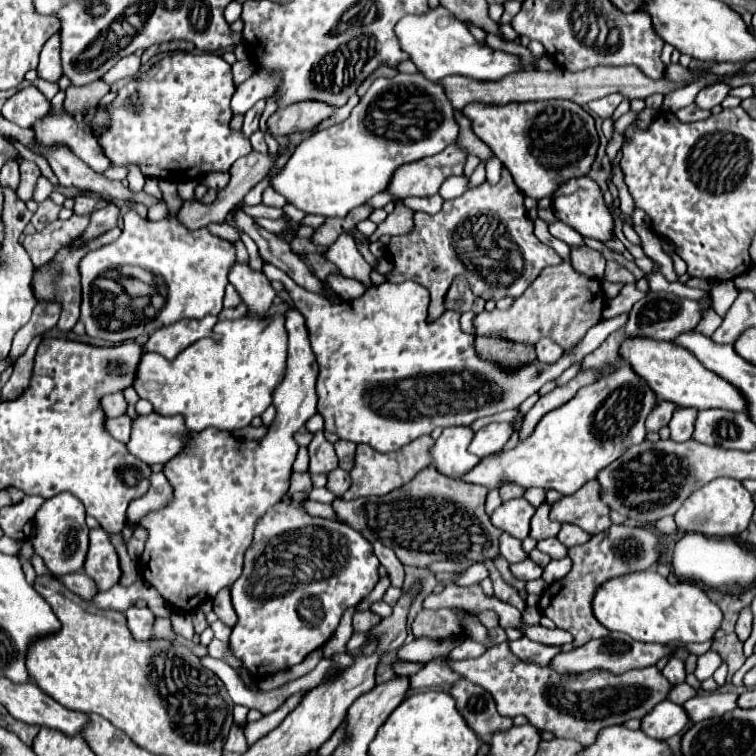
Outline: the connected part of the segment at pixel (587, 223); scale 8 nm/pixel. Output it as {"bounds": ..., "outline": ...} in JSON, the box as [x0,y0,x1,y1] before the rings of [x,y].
{"bounds":[552,176,614,242],"outline":[[[580,176],[580,178],[570,178],[564,182],[564,186],[560,186],[554,196],[552,196],[552,208],[554,214],[560,222],[572,226],[576,232],[580,232],[582,236],[588,238],[596,238],[600,242],[606,242],[612,238],[612,230],[614,230],[614,220],[604,204],[600,186],[590,178],[590,176]]]}

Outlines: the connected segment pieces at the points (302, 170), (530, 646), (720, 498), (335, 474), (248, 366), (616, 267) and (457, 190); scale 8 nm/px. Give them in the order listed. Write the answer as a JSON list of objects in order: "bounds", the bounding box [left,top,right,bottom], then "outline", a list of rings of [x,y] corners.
[{"bounds":[272,72,458,218],"outline":[[[398,72],[394,78],[376,78],[348,120],[304,140],[284,170],[272,178],[272,186],[308,214],[344,218],[352,208],[384,192],[396,168],[434,156],[456,140],[458,122],[442,84],[426,80],[422,72]]]},{"bounds":[510,638,562,666],"outline":[[[522,638],[516,642],[510,642],[510,650],[516,658],[524,660],[524,662],[536,662],[540,666],[548,666],[550,660],[562,652],[560,646],[546,646],[546,644],[538,644],[532,642],[530,638]]]},{"bounds":[674,478,754,536],"outline":[[[716,478],[716,482],[710,482],[708,486],[702,486],[696,490],[696,494],[690,494],[680,510],[674,514],[678,532],[682,534],[704,534],[704,536],[738,536],[742,534],[754,512],[754,500],[752,494],[734,478]]]},{"bounds":[326,468,350,496],"outline":[[[336,468],[332,470],[332,474],[328,474],[328,484],[326,488],[330,492],[334,492],[336,496],[342,496],[348,488],[350,488],[350,474],[344,472],[342,468]]]},{"bounds":[134,312,288,432],"outline":[[[282,312],[264,318],[222,320],[212,332],[216,338],[200,338],[172,362],[160,354],[146,352],[134,382],[134,390],[154,404],[154,412],[164,416],[182,414],[192,432],[202,432],[210,426],[232,432],[248,426],[254,416],[260,416],[272,404],[272,390],[284,376],[288,332]]]},{"bounds":[604,260,636,284],"outline":[[[610,260],[610,262],[606,264],[604,280],[608,280],[608,282],[624,282],[624,284],[632,284],[632,282],[636,282],[636,278],[634,278],[624,266],[620,266],[620,264],[614,262],[614,260]]]},{"bounds":[439,176,468,200],"outline":[[[462,176],[448,177],[439,189],[439,194],[444,200],[461,196],[467,190],[468,178]]]}]

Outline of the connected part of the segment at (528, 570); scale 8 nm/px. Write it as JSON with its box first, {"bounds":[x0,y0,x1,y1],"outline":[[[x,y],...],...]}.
{"bounds":[510,560,544,580],"outline":[[[524,560],[524,562],[512,564],[510,568],[512,568],[514,576],[520,578],[520,580],[536,580],[544,572],[544,568],[540,564],[536,564],[536,562],[532,562],[532,560]]]}

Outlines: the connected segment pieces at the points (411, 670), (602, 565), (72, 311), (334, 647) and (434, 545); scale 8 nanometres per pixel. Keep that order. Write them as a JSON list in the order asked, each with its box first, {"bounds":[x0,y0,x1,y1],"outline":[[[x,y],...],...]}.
[{"bounds":[390,660,422,676],"outline":[[[394,660],[390,662],[392,670],[396,676],[410,676],[410,674],[416,674],[418,670],[422,670],[422,662],[406,662],[406,660]]]},{"bounds":[540,524,662,646],"outline":[[[622,524],[610,526],[606,532],[592,536],[586,544],[570,548],[570,558],[574,566],[568,576],[548,586],[548,590],[540,598],[540,610],[558,628],[568,630],[574,636],[574,646],[582,646],[594,638],[604,638],[610,634],[610,630],[604,628],[600,622],[596,622],[596,616],[592,612],[592,598],[596,590],[612,578],[652,568],[660,560],[660,556],[662,550],[658,546],[658,536],[652,530],[628,528]]]},{"bounds":[32,228,120,330],"outline":[[[114,228],[110,230],[108,234],[88,242],[86,246],[82,246],[80,250],[72,250],[72,248],[64,248],[60,250],[60,254],[56,254],[56,258],[52,262],[48,262],[46,266],[38,268],[40,270],[40,282],[32,280],[32,288],[34,288],[34,294],[36,298],[40,298],[40,294],[48,294],[52,300],[58,300],[58,302],[64,302],[64,312],[60,316],[60,322],[58,322],[58,328],[60,330],[72,330],[74,324],[78,322],[78,316],[80,316],[80,302],[82,302],[82,290],[80,290],[80,272],[78,272],[78,262],[84,258],[86,252],[90,250],[96,250],[96,248],[102,248],[110,242],[114,242],[116,238],[120,236],[120,228]]]},{"bounds":[323,608,355,658],"outline":[[[348,608],[342,618],[338,627],[330,640],[324,645],[323,653],[326,658],[332,657],[335,653],[345,652],[345,645],[351,638],[354,630],[352,627],[352,618],[355,612],[355,608]]]},{"bounds":[332,466,502,568],"outline":[[[430,466],[428,470],[422,470],[412,482],[386,496],[350,502],[336,500],[332,506],[354,530],[374,532],[384,546],[396,552],[402,564],[424,568],[436,560],[488,562],[500,554],[498,540],[502,532],[490,522],[490,516],[484,510],[486,494],[488,490],[482,486],[468,486],[466,482],[448,478]]]}]

